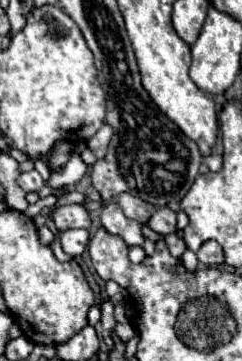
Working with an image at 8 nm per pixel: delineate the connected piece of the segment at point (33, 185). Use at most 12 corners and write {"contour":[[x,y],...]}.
{"contour":[[36,169],[20,173],[18,185],[26,193],[44,187]]}

